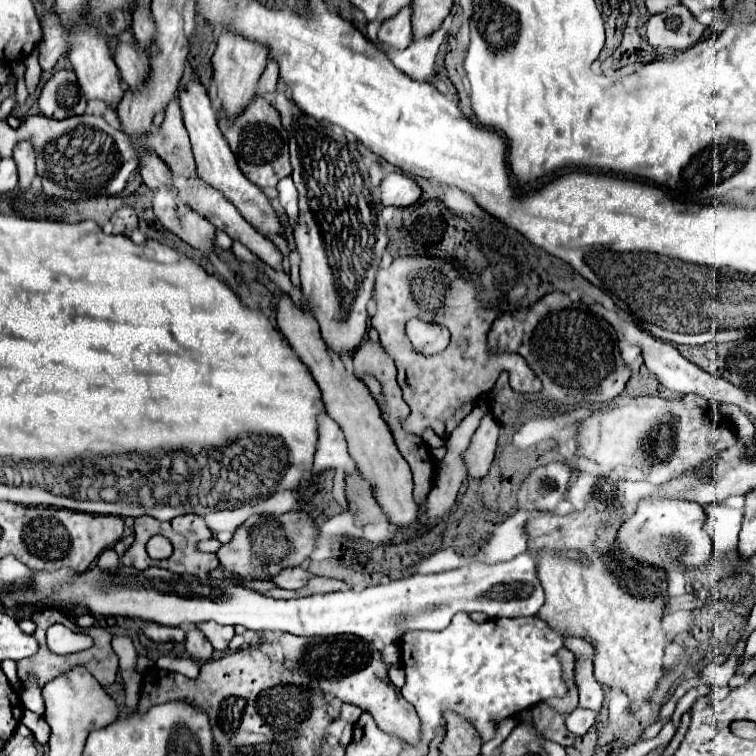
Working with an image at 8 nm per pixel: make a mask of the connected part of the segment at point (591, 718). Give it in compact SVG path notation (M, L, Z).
M576 707L568 717L566 717L566 727L574 733L574 735L584 735L594 723L596 723L598 713L592 709L584 709L584 707Z

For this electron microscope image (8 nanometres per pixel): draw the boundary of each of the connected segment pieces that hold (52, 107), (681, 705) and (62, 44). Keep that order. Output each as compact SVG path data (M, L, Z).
M58 71L44 85L38 99L42 115L50 119L66 119L72 115L82 115L86 109L86 97L76 81L74 71Z
M690 689L682 699L678 699L678 703L676 703L676 711L672 713L672 723L674 723L676 727L680 727L680 719L682 719L682 715L690 709L690 705L696 701L696 697L698 697L698 691L696 691L696 689Z
M46 9L42 15L40 15L40 25L42 25L42 31L44 31L44 37L42 37L42 43L38 47L40 55L40 67L42 71L50 71L56 61L66 55L66 29L62 29L62 21L60 17L54 13L54 9Z

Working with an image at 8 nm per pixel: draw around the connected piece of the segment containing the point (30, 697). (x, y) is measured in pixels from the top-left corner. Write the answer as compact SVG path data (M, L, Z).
M32 681L24 691L22 691L22 703L26 709L30 709L36 715L44 715L44 699L42 699L42 689Z

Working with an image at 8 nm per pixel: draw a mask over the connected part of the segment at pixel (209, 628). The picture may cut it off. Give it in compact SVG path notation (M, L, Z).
M206 621L198 625L198 629L204 633L204 637L212 643L216 651L226 651L230 639L234 637L234 627L230 625L218 625L216 621Z

